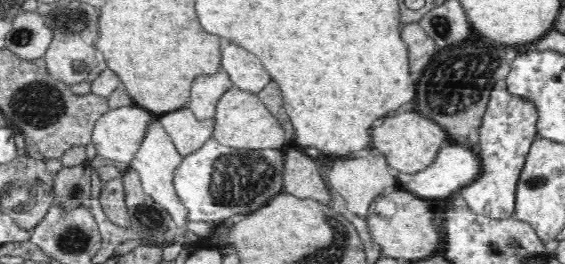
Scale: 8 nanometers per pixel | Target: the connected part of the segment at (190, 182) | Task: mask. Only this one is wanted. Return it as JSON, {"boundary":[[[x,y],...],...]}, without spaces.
{"boundary":[[[209,137],[206,139],[204,143],[199,144],[197,148],[194,148],[188,155],[183,155],[179,157],[178,166],[174,167],[173,174],[171,175],[171,181],[174,186],[175,193],[177,193],[178,201],[181,202],[183,209],[186,210],[187,218],[189,221],[197,221],[197,222],[218,222],[219,219],[225,218],[233,218],[236,214],[249,214],[251,212],[255,212],[257,208],[263,208],[273,195],[281,194],[283,192],[283,153],[282,149],[243,149],[236,147],[228,147],[225,146],[224,143],[220,143],[217,139],[213,137]]]}

